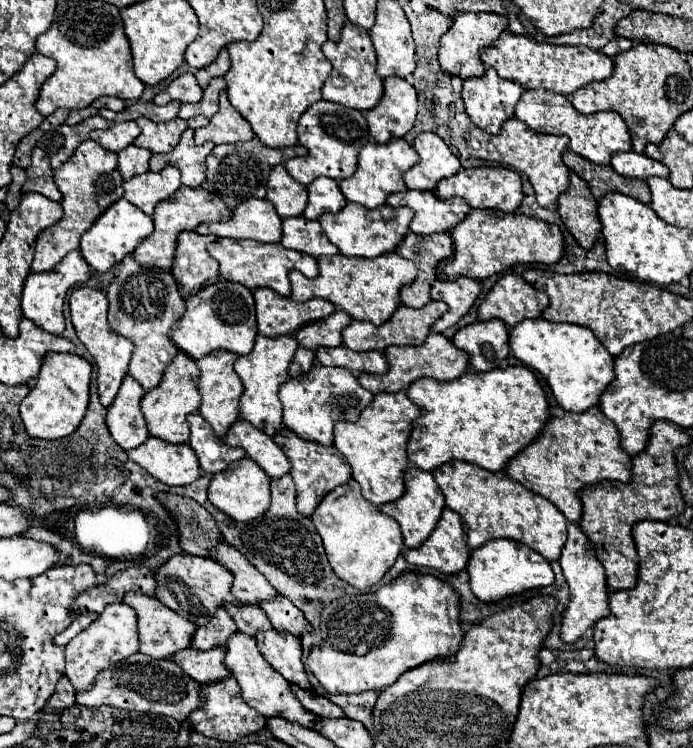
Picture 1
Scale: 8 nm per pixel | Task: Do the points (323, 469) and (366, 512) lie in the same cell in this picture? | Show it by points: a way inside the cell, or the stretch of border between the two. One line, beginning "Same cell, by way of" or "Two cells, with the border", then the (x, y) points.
Two cells, with the border (310, 518), (316, 507), (320, 505), (324, 497), (332, 489), (347, 483), (352, 478)

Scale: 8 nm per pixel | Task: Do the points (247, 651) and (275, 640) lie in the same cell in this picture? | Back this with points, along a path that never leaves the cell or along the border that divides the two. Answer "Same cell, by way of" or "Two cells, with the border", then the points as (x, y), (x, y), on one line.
Two cells, with the border (255, 636), (257, 646), (260, 648), (260, 653), (264, 655), (264, 659), (289, 683)

